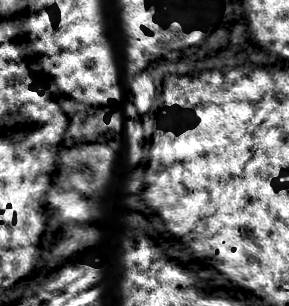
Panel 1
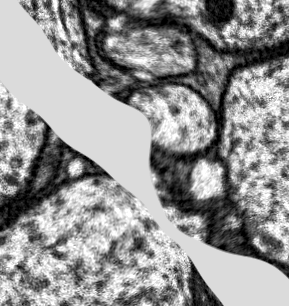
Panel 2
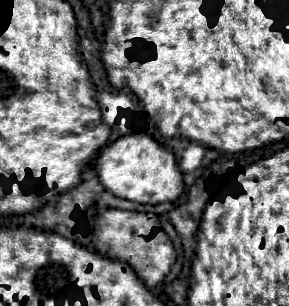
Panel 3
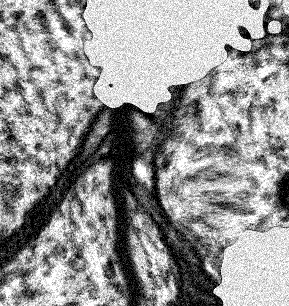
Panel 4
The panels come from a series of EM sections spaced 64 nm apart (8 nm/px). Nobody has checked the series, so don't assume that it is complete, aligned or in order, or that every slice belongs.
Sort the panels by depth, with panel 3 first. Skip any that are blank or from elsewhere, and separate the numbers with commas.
3, 2, 1, 4

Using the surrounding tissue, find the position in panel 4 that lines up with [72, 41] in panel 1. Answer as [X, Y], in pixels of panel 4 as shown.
[257, 80]

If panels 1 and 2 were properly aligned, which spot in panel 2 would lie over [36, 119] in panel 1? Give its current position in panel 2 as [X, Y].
[223, 23]

